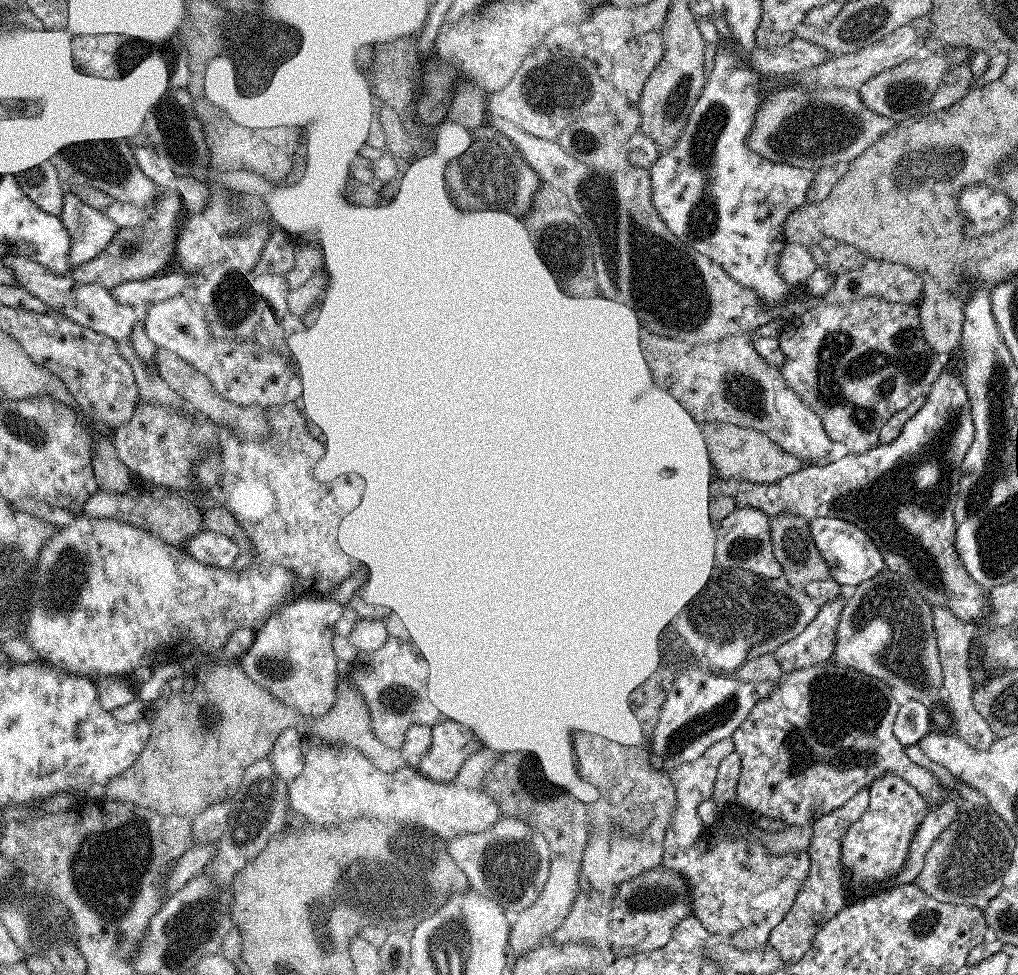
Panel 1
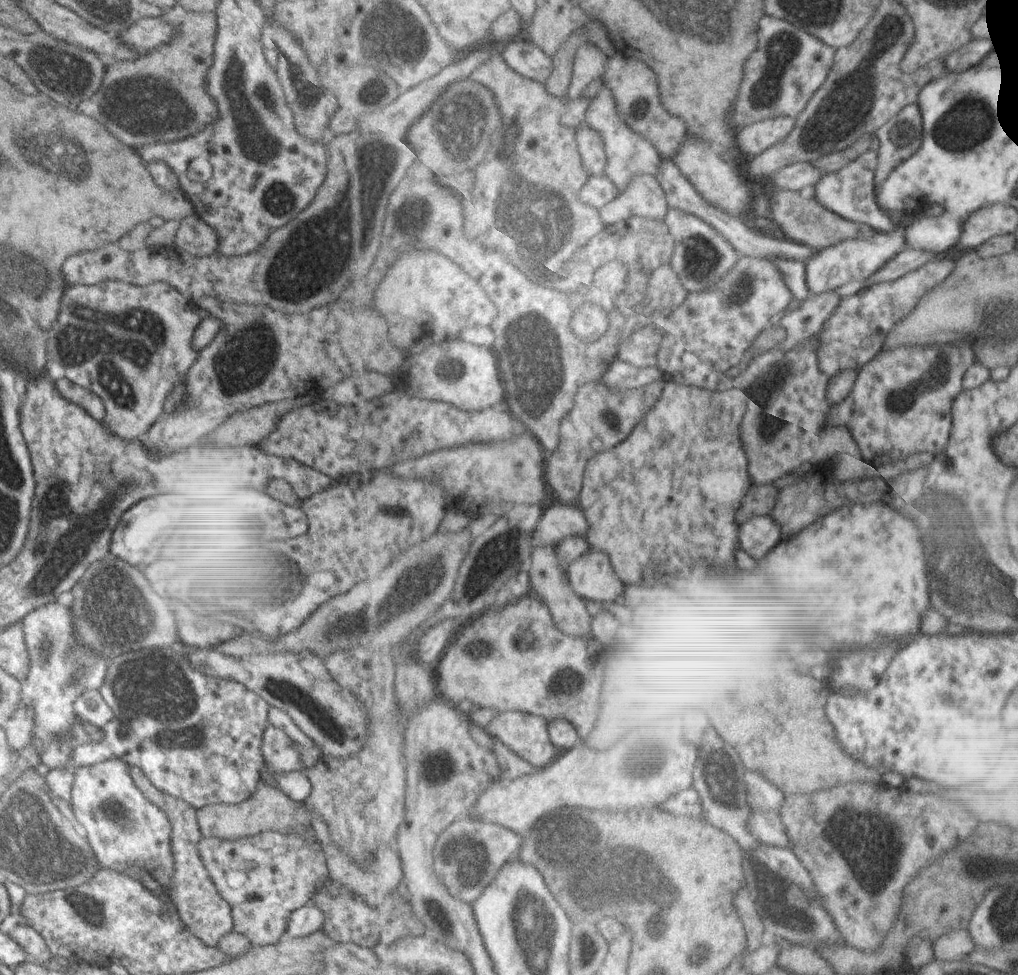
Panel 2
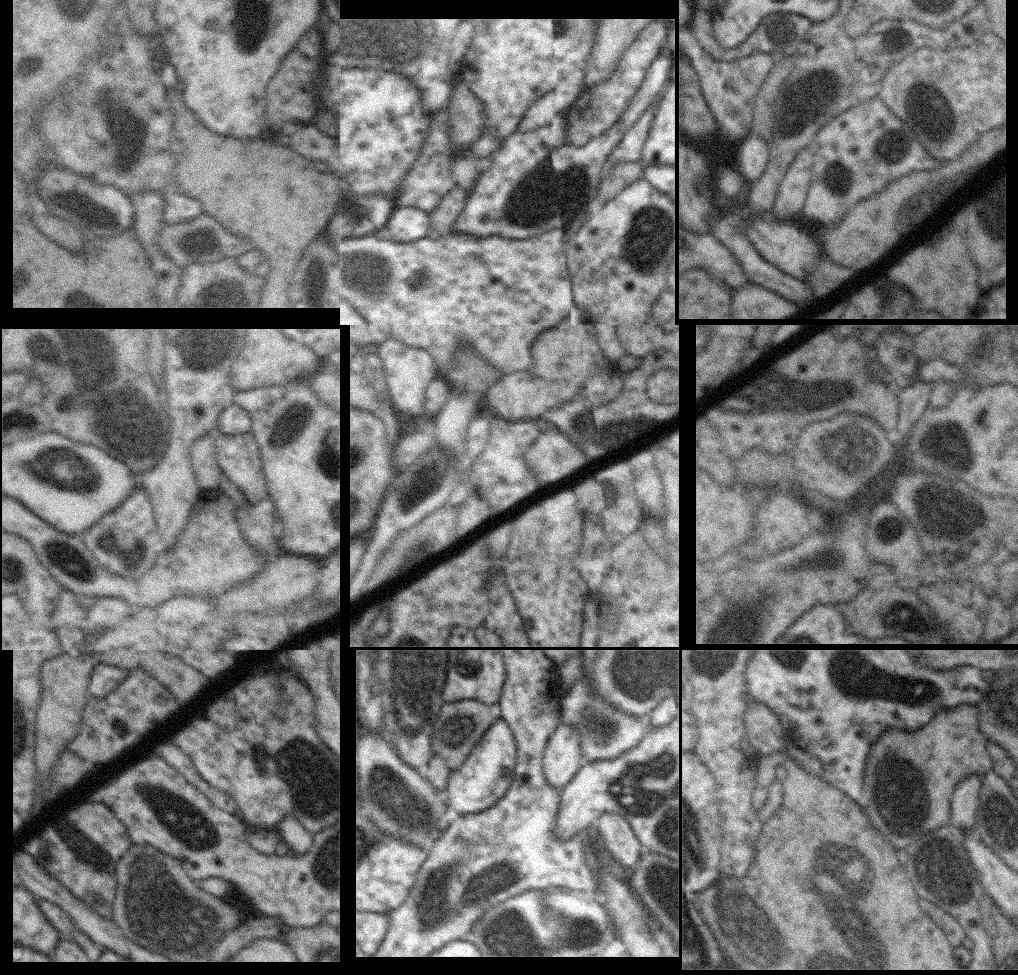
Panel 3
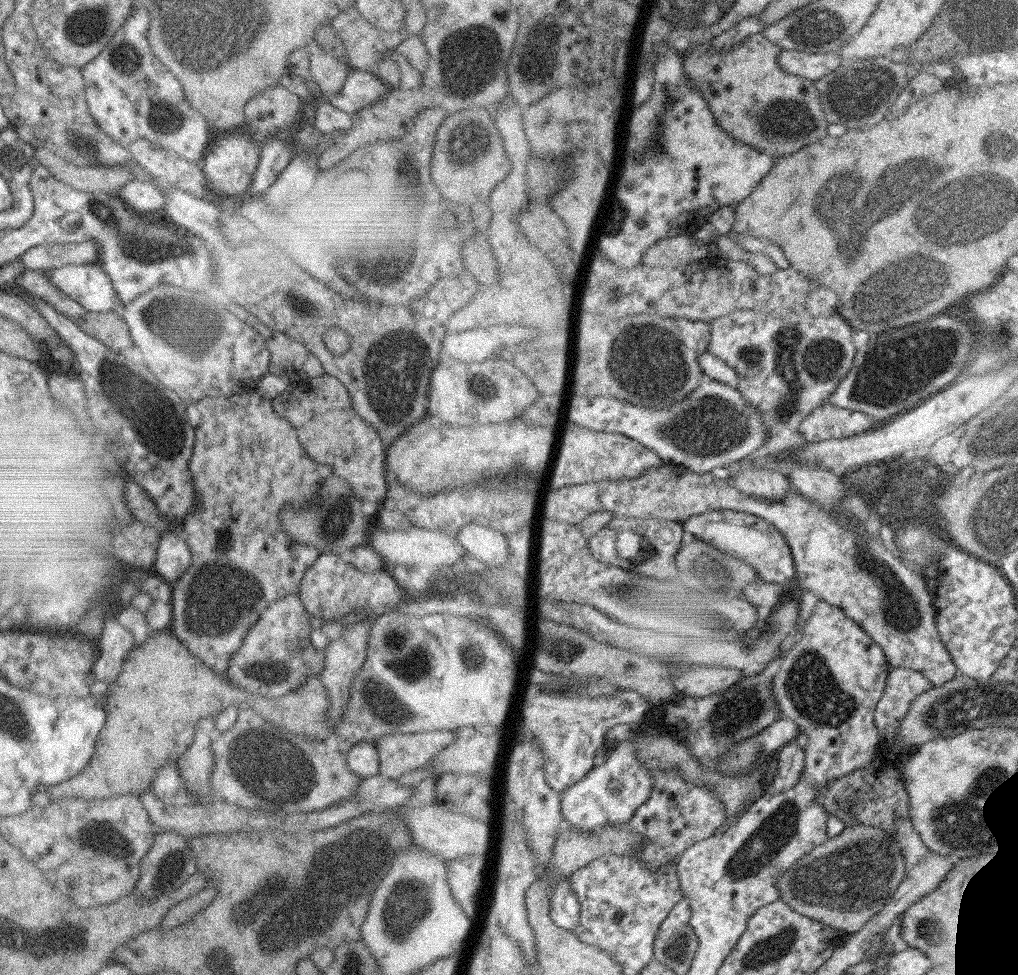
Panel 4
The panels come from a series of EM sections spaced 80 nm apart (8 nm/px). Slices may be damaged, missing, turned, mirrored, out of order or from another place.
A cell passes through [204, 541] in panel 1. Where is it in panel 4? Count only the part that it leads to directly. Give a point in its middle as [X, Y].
[172, 557]

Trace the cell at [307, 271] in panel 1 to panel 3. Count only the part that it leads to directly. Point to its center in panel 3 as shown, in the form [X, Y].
[753, 302]

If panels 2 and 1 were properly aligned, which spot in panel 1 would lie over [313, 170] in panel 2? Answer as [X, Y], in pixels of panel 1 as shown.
[664, 197]

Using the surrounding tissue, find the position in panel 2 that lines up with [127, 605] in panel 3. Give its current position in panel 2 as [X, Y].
[396, 866]

